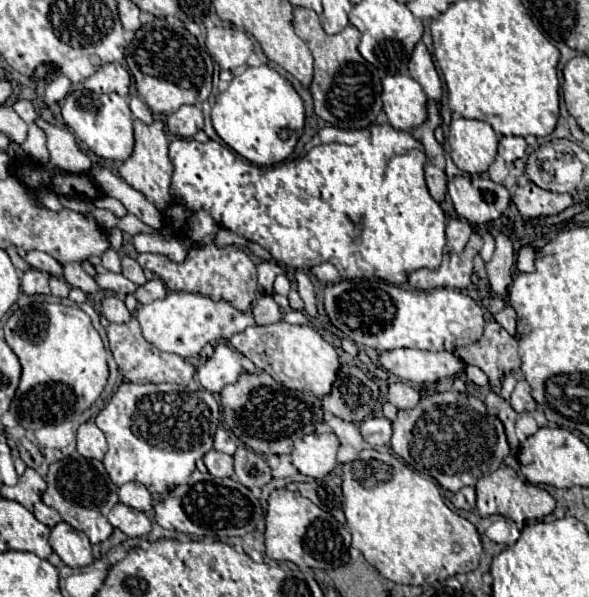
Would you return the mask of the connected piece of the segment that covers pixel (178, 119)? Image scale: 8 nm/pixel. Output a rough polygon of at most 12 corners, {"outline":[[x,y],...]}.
{"outline":[[184,105],[166,117],[176,137],[192,137],[204,127],[202,111]]}

